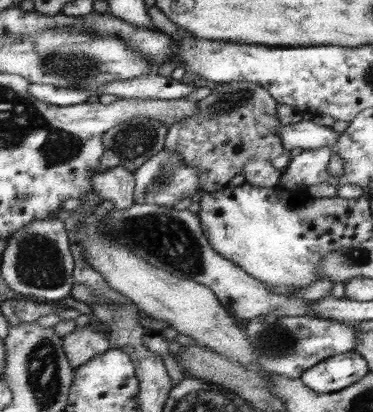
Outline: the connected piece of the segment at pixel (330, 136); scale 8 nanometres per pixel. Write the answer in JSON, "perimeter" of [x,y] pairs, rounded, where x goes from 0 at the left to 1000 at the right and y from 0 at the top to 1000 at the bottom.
{"perimeter":[[[815,286],[775,303],[756,301],[745,325],[767,369],[791,359],[807,359],[812,367],[895,359],[901,345],[912,340],[912,323],[895,320],[887,308],[853,303]]]}

